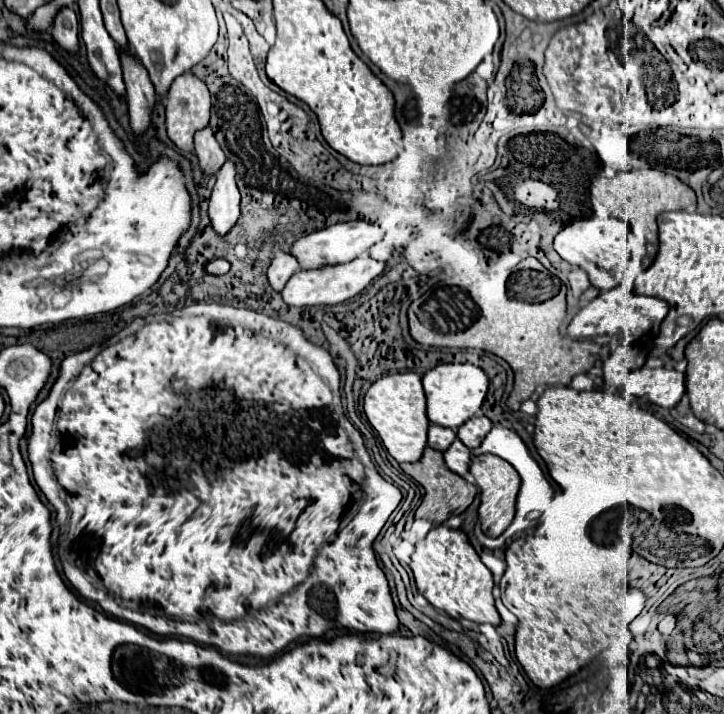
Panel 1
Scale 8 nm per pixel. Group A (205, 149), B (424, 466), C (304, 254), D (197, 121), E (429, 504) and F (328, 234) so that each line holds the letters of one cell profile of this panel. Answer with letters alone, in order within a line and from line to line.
A
B E
C F
D

